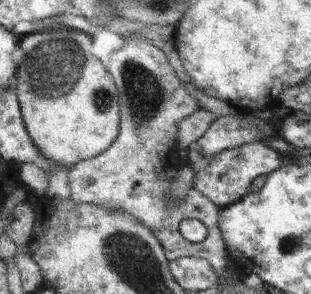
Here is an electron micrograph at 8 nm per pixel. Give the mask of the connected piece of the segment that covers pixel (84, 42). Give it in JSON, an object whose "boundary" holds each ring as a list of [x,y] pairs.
{"boundary":[[[60,25],[52,32],[36,34],[27,30],[20,42],[24,57],[18,64],[16,96],[22,105],[23,120],[32,141],[40,148],[40,152],[44,152],[44,156],[48,156],[48,160],[54,160],[56,166],[60,166],[58,170],[52,170],[52,176],[48,176],[48,190],[45,194],[57,202],[71,200],[70,180],[65,173],[80,160],[88,160],[107,151],[119,134],[119,99],[114,88],[115,80],[104,70],[100,60],[92,56],[90,42],[90,35],[84,34],[83,31],[66,30],[65,26]]]}

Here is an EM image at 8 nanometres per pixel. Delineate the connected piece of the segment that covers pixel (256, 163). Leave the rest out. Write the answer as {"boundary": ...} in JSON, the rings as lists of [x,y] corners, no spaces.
{"boundary":[[[262,141],[222,150],[214,160],[204,158],[198,150],[198,144],[190,144],[186,150],[188,154],[185,163],[192,169],[193,174],[191,188],[201,192],[219,209],[227,208],[245,198],[255,178],[268,175],[284,164],[283,156]]]}

